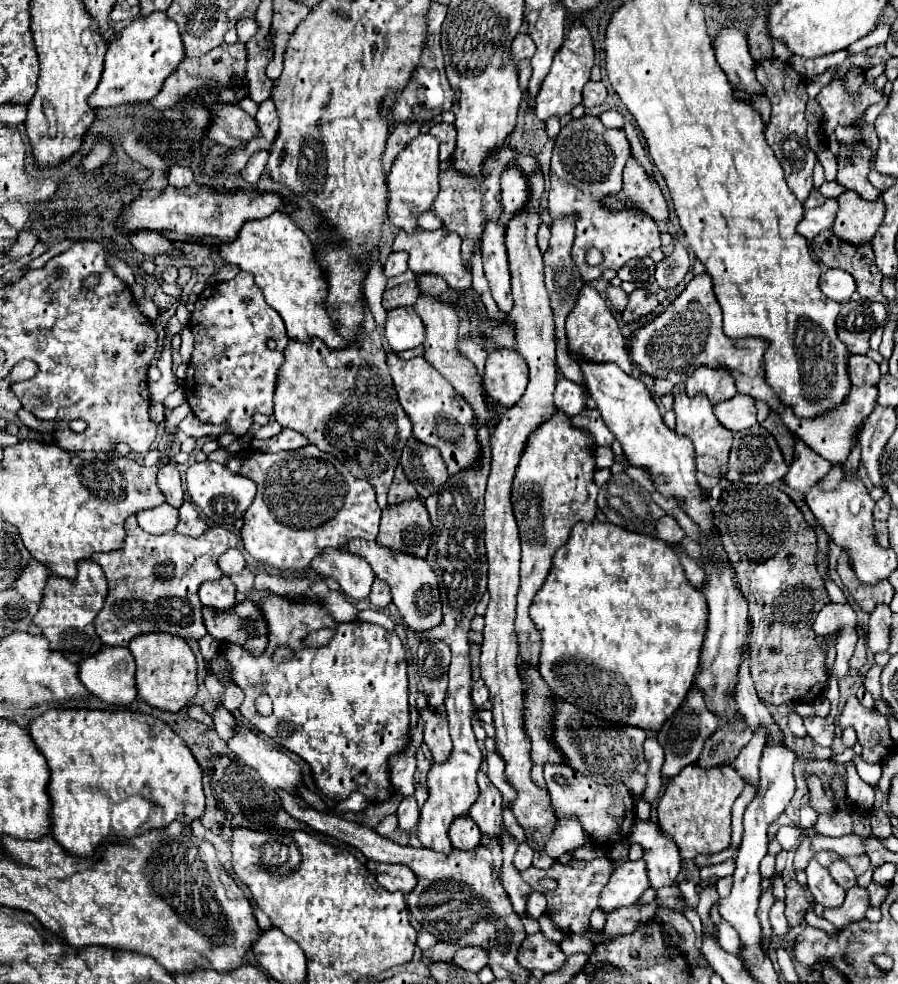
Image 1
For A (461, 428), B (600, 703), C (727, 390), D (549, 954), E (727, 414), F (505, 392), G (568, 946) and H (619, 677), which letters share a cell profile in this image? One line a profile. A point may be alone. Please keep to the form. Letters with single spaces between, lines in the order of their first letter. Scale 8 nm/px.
A
B H
C
D
E
F
G

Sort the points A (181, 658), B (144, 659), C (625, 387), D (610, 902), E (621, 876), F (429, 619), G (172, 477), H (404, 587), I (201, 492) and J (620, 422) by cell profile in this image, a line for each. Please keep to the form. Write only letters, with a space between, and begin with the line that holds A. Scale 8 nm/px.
A B
C J
D E
F H
G
I

